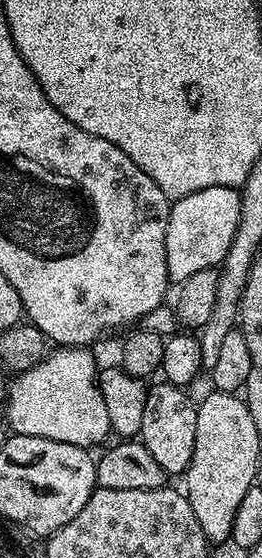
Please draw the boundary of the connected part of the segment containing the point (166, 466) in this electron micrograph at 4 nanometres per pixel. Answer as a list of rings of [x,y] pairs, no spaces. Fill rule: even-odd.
[[[166,381],[151,383],[145,397],[145,413],[141,417],[138,438],[153,453],[157,465],[169,477],[182,476],[193,461],[193,445],[197,441],[197,406],[182,387]]]

